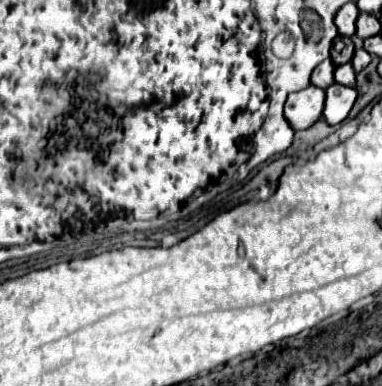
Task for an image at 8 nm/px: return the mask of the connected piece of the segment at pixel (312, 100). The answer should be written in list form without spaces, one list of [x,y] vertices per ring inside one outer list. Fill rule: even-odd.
[[[309,85],[307,89],[301,89],[299,93],[291,93],[284,104],[284,115],[295,131],[309,129],[319,121],[323,113],[323,103],[325,103],[325,91]]]

